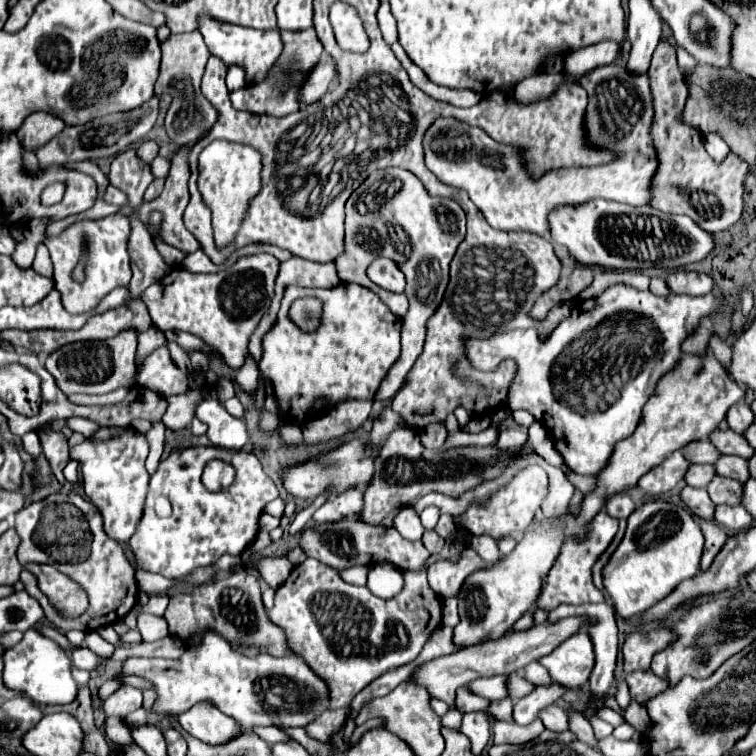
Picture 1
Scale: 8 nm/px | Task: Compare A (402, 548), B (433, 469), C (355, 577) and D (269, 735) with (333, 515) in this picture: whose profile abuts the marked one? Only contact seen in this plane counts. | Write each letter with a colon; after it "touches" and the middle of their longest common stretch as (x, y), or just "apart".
A: touches (337, 521)
B: touches (363, 503)
C: apart
D: apart

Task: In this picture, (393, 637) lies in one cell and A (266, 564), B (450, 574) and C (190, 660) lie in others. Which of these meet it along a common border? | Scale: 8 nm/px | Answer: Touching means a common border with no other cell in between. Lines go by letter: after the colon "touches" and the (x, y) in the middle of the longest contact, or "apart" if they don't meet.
A: touches (287, 578)
B: touches (429, 585)
C: touches (317, 675)

